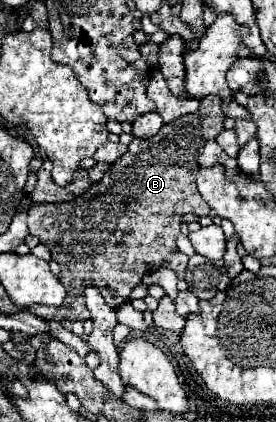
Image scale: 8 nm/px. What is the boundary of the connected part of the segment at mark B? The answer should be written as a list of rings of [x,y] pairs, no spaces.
[[[203,97],[197,113],[163,125],[163,131],[149,139],[133,139],[103,181],[89,187],[81,197],[69,203],[31,205],[29,231],[49,247],[61,267],[59,281],[67,289],[65,301],[57,307],[57,321],[90,318],[83,291],[91,285],[101,291],[107,305],[119,307],[147,271],[167,267],[183,279],[189,257],[177,249],[175,237],[181,233],[183,215],[209,215],[211,211],[195,183],[197,153],[201,153],[205,141],[217,137],[223,129],[223,119],[221,99]]]

